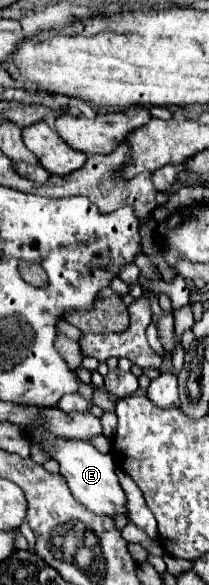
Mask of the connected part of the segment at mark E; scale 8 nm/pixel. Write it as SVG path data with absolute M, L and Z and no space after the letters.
M36 421L32 427L22 427L22 435L30 443L38 441L42 451L46 451L50 455L50 459L54 459L60 465L60 475L66 479L72 495L84 507L88 507L96 515L114 517L116 513L126 513L126 507L124 507L126 499L124 499L124 491L118 483L116 465L114 465L112 455L102 455L92 443L86 443L86 441L68 441L66 437L56 437L54 433L50 433L46 429L46 425L42 421Z

